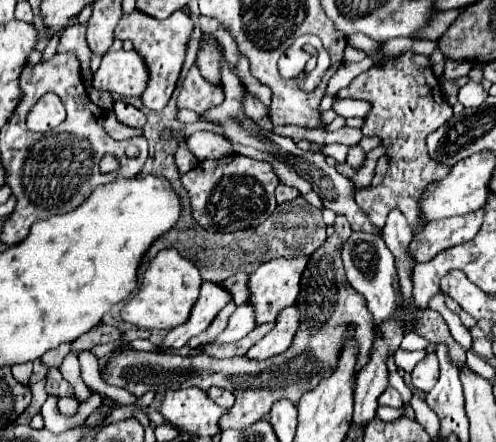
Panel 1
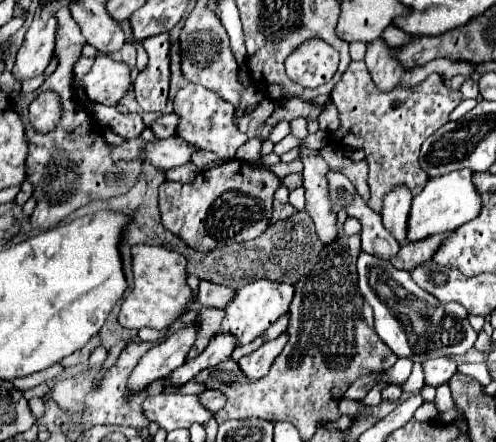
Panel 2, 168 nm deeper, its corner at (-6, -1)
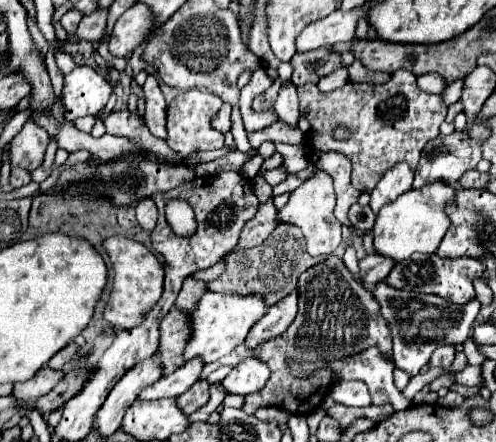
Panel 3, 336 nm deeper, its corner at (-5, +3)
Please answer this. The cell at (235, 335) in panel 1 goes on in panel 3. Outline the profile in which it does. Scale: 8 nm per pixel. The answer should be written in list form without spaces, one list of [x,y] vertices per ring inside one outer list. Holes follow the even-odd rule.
[[[192,359],[186,361],[182,367],[178,367],[172,375],[166,375],[162,379],[158,379],[156,383],[148,385],[146,389],[140,391],[138,399],[142,401],[154,401],[154,399],[162,399],[162,397],[176,397],[182,395],[184,391],[188,391],[194,381],[198,379],[200,371],[202,371],[202,361],[200,359]]]

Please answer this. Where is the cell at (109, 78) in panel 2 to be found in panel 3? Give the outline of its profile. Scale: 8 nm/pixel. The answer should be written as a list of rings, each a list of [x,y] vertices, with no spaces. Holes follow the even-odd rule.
[[[88,65],[76,67],[64,75],[64,89],[58,95],[64,109],[66,121],[76,121],[84,115],[98,115],[108,103],[112,93],[110,83]]]

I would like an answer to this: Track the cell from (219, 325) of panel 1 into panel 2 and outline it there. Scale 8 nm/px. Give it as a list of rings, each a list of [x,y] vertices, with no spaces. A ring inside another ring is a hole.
[[[197,307],[197,319],[199,319],[199,335],[197,335],[197,341],[193,345],[193,353],[201,353],[207,343],[211,341],[211,337],[219,331],[221,327],[221,321],[225,317],[225,311],[223,309],[203,309],[203,307]]]

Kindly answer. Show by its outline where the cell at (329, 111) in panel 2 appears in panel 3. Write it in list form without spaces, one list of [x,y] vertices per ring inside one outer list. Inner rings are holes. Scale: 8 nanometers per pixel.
[[[339,68],[326,77],[320,79],[317,87],[322,92],[330,92],[335,88],[342,87],[349,80],[348,71],[345,68]]]

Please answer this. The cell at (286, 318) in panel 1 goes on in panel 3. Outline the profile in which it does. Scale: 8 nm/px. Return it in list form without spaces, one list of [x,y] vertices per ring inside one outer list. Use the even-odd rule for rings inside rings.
[[[248,357],[222,379],[222,387],[226,393],[250,395],[258,393],[266,385],[268,377],[270,369],[264,363],[260,363],[256,357]]]

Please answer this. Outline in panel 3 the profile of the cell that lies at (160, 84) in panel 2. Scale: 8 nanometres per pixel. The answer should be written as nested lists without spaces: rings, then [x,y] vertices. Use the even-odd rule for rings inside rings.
[[[150,75],[146,79],[144,93],[146,93],[144,123],[154,137],[166,139],[166,101],[164,101],[164,95],[162,95],[154,75]]]

